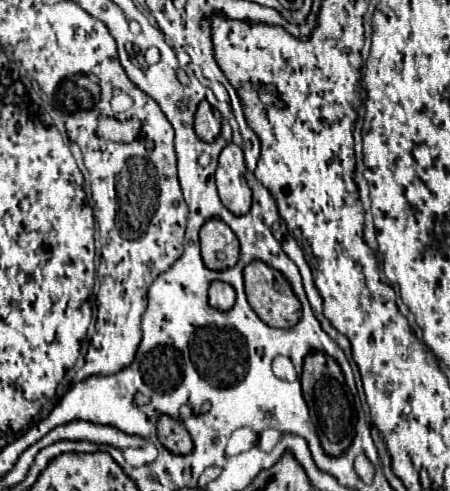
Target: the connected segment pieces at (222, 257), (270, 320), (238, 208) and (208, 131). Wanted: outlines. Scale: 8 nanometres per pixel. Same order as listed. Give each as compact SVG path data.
M209 220L201 232L201 258L209 270L227 270L239 260L239 240L221 220Z
M253 262L245 268L243 272L245 276L245 292L247 292L247 300L251 304L251 308L255 310L255 314L269 326L273 328L293 328L299 318L301 318L301 302L297 300L297 296L293 294L289 282L285 280L285 276L281 276L281 272L269 268L263 262Z
M231 142L219 156L215 180L223 206L235 216L251 210L251 188L245 182L245 170L243 150Z
M203 100L195 114L195 132L203 142L213 142L221 134L222 117L220 113Z

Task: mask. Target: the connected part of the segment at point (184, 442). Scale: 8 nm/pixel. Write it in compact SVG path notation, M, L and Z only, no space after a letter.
M161 416L157 422L157 434L159 434L159 442L171 454L189 454L193 450L193 440L179 420Z

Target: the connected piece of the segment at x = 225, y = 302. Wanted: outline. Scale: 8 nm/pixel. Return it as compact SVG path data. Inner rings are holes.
M213 282L209 288L209 304L211 308L217 308L221 312L227 312L235 304L235 290L231 284L225 282Z

